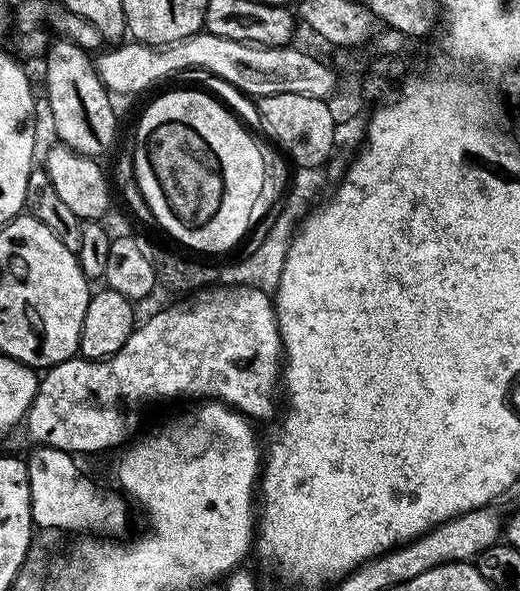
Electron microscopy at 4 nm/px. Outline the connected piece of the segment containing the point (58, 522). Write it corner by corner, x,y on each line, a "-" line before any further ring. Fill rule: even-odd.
45,445
33,448
31,452
26,460
32,496
32,524
37,530
84,529
80,531
92,535
124,535
120,533
128,529
129,502
119,492
99,489
76,466
77,458
71,453

